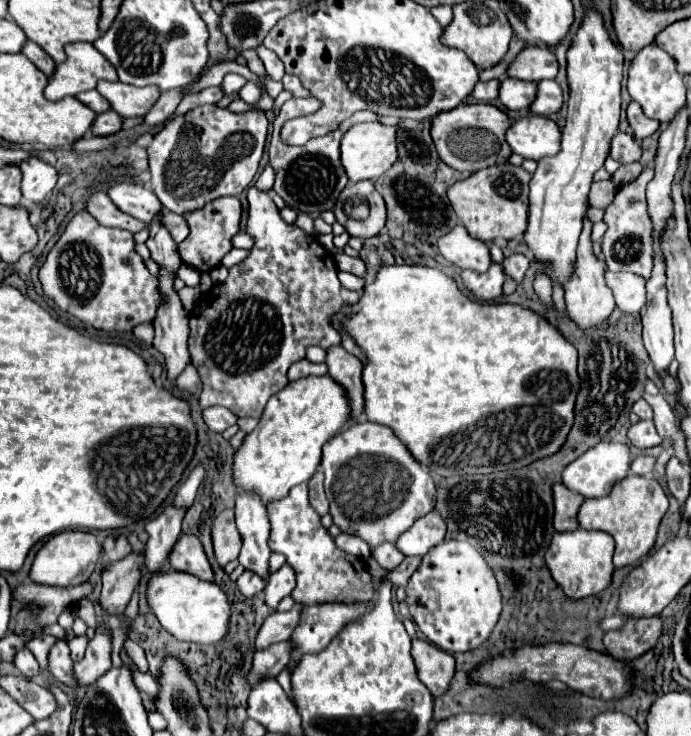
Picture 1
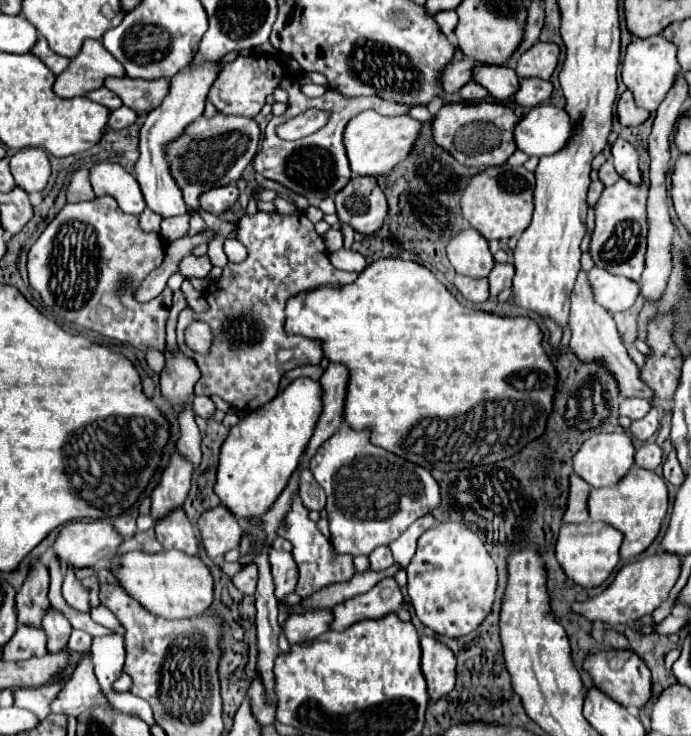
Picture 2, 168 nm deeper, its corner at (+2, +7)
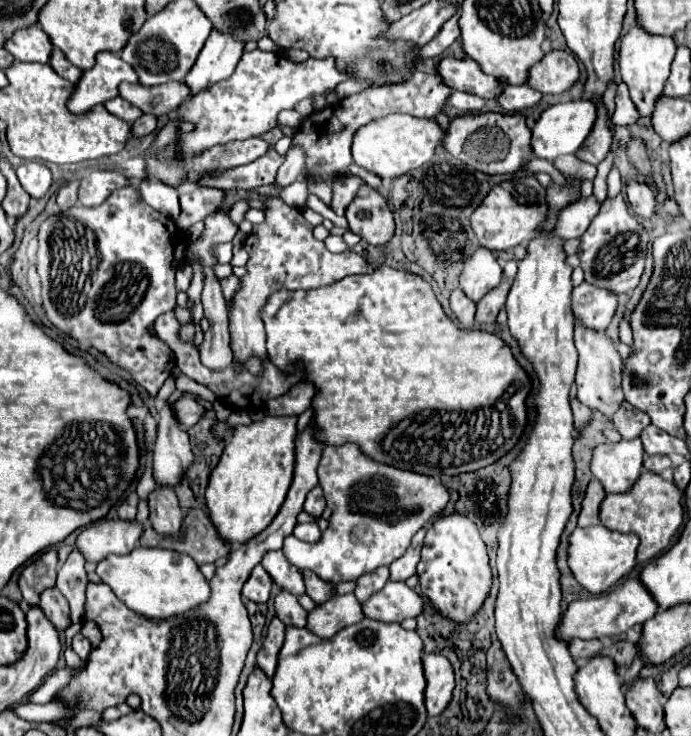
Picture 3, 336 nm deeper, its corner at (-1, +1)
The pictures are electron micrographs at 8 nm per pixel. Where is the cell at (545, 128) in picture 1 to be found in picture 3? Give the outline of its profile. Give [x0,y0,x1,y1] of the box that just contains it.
[532,99,596,161]

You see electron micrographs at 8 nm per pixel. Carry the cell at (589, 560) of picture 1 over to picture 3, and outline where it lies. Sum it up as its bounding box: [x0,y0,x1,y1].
[568,525,640,595]

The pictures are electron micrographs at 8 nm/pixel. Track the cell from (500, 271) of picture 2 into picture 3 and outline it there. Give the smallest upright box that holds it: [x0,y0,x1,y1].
[476,281,510,323]

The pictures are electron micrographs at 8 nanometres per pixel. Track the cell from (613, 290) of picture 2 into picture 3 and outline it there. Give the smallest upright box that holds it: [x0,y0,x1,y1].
[572,283,616,331]

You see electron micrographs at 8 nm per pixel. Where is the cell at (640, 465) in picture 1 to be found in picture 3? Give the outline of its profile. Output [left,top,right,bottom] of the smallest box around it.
[644,455,670,473]

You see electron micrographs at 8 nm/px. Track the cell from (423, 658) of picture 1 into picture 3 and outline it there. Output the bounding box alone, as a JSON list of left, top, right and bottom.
[422,653,454,717]

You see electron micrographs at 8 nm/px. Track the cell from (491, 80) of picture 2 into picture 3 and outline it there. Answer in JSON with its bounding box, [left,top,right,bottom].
[436,57,500,99]

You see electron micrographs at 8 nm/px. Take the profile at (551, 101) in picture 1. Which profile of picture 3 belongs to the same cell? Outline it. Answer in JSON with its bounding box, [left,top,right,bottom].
[496,83,542,113]

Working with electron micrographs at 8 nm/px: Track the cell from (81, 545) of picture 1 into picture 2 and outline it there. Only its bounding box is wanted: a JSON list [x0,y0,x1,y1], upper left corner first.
[53,519,123,569]

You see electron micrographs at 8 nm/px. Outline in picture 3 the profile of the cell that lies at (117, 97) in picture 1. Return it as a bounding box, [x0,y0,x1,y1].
[120,83,190,115]

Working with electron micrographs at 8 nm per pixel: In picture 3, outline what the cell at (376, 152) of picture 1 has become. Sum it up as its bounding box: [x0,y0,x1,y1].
[352,115,446,179]

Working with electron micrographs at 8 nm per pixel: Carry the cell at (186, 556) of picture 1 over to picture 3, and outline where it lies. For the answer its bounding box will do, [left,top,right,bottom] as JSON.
[148,485,182,535]

